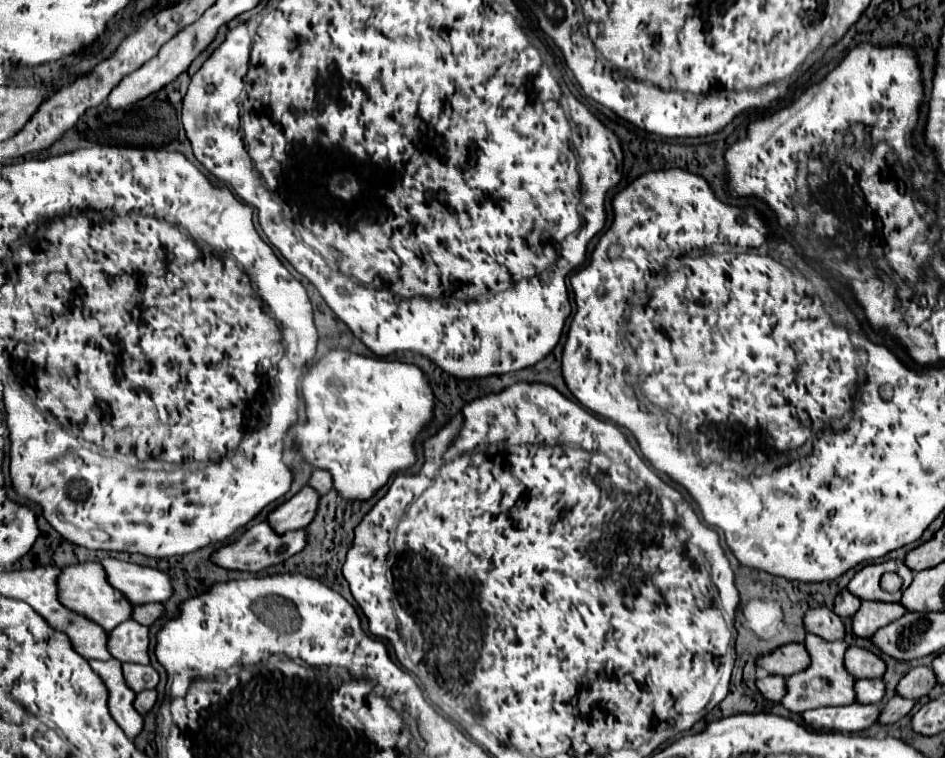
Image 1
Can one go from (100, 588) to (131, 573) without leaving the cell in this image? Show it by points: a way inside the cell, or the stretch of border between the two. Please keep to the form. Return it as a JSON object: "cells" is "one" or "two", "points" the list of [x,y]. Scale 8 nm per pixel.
{"cells":"two","points":[[99,562],[105,569],[106,579],[110,582],[110,585],[113,585],[114,589],[120,591],[124,597],[127,597],[133,606]]}

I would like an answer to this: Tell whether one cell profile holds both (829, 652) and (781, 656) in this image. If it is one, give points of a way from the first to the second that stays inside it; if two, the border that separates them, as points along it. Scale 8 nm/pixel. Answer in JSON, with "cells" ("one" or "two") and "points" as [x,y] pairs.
{"cells":"two","points":[[785,678],[794,675],[794,673],[804,671],[810,665],[810,656],[803,644]]}

